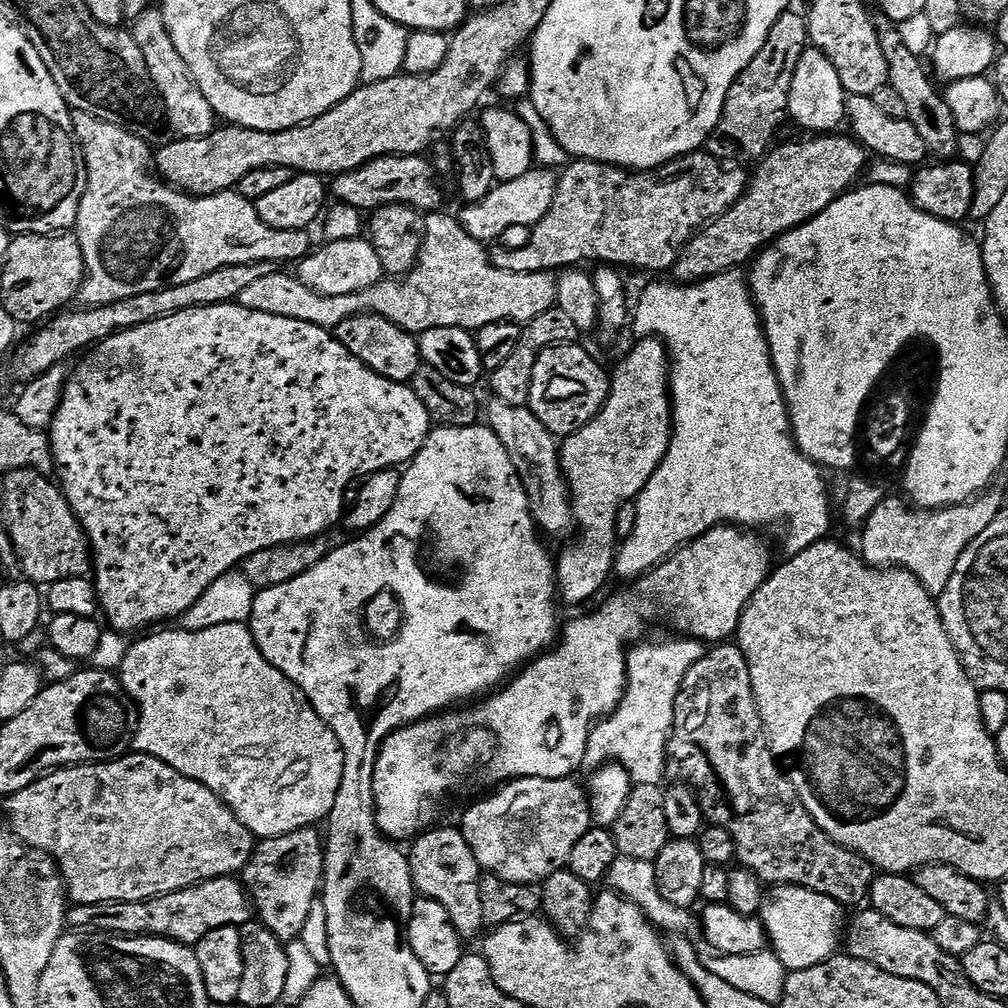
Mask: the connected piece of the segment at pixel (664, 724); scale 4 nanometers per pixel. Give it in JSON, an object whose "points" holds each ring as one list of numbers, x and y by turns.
{"points":[[676,638,680,640,660,640,657,644,637,643,628,649,628,685,624,687,624,697,622,702,615,708,609,716,605,716,600,723,595,724,592,728,590,738,586,742,586,758,584,759,583,771,593,774,599,771,601,767,608,764,620,764,628,772,633,785,645,784,646,786,654,786,655,784,663,785,666,780,668,770,668,740,672,737,672,727,674,726,674,714,676,713,676,703,678,702,678,690,682,690,682,682,686,678,686,674,690,674,690,668,696,662,703,658,706,648,701,641,691,638]]}

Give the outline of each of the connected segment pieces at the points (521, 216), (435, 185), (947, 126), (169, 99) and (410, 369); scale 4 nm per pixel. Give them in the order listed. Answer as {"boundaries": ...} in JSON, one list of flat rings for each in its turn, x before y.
{"boundaries":[[[544,166,533,167,531,172,522,174,522,178,497,183,495,188,488,191,486,198,469,203,468,209,462,214,459,213,458,219,475,240,481,242,499,241,500,235,509,226,533,228,535,224,542,222,542,218,546,218,556,197,557,183,558,176,555,171]],[[427,155,383,156,374,158,349,172,341,172,330,184,337,201,361,210,375,210,387,204,405,204,422,213,438,212,445,207,444,188,432,169]],[[880,14,875,17,875,21,876,29,880,31,878,43,882,45,882,55,886,57,888,85,894,90,898,90,898,95,903,98,908,115,907,120,912,123,914,130,918,130,918,134,922,134,922,140,928,144,929,153,937,152,940,155,937,157,940,158,955,157,958,131,954,114,951,113,941,89,938,90,932,85,933,77,928,68,924,69,925,61,921,57,915,56,906,46,906,42,902,42,900,29,891,20]],[[156,6,146,9,131,25,130,31,134,42,138,42,138,50,142,50,142,58,146,58,146,70,150,70,150,78,158,90,161,102,164,103,167,127,169,129,173,128,176,131,173,133,182,140,198,138,216,131,218,117,214,106,210,106,210,102,206,99,206,94,202,94,198,82,194,82,194,74,190,74,190,66,186,66,185,60,182,59,182,54,178,54,178,49,174,46,174,38,170,38,170,30,166,30,166,18,163,11]],[[354,314,346,318,346,322,338,322,334,335,338,342,342,342,342,346,346,346,346,350,350,350,350,354,354,354,354,358,358,358,358,362,362,362,370,370,374,370,374,374,390,382,411,385,422,365,419,339,402,326,382,318,382,314]]]}

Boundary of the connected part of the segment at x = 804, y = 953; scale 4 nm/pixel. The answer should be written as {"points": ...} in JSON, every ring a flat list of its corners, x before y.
{"points":[[777,884,767,889,759,917,768,934,771,951,776,953,784,968,797,972,818,966,837,955,839,948,836,947,839,944,841,947,846,932,844,912,845,905,834,902,834,898,826,898,826,894,802,886]]}

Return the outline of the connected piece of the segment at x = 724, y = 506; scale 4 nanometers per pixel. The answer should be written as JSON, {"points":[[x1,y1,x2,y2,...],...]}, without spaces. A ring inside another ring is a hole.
{"points":[[733,270,730,272,723,272,717,276,711,276,705,280,698,280,695,284,682,284,679,282,671,282,672,284,648,284,644,288,644,293,640,297,635,297,634,300,634,311,630,316,630,332,633,332,633,337,636,338,655,338,657,340,664,341,664,347,668,349,670,353,670,399,672,401,672,441,670,446,666,450,666,458,658,466,658,470,654,470,654,474,650,478,650,482,646,482,646,486,640,492,640,495,636,497,634,503,636,506,636,525,634,530,627,533,623,537,622,543,619,545,618,551,616,553,616,558,614,561,614,572,618,577,621,576,622,579,628,580,624,582,635,582,640,579,641,576,649,573,652,569,659,566,662,561,668,560,675,554,679,548,683,548,684,545,690,543,692,540,696,540,702,534,706,534,711,530,711,528,717,528,720,524,735,524,741,528,746,528,749,530,764,530,760,528,780,528,780,536,784,539,785,553,788,556,796,556,802,550,806,550,810,546,814,546,820,540,825,539,829,535,828,532,832,528,832,500,828,497,828,484,824,481,825,473,822,471,821,465,816,464,812,459,809,458,800,447,797,446,796,440,792,436,792,418,788,415,788,404,784,400,784,391,780,389,780,380,776,376,776,367,772,361,772,348,768,345,768,339,764,333,764,325,761,321,759,311,756,307,756,301,750,298,750,284,746,279,745,273,743,276,743,271]]}

